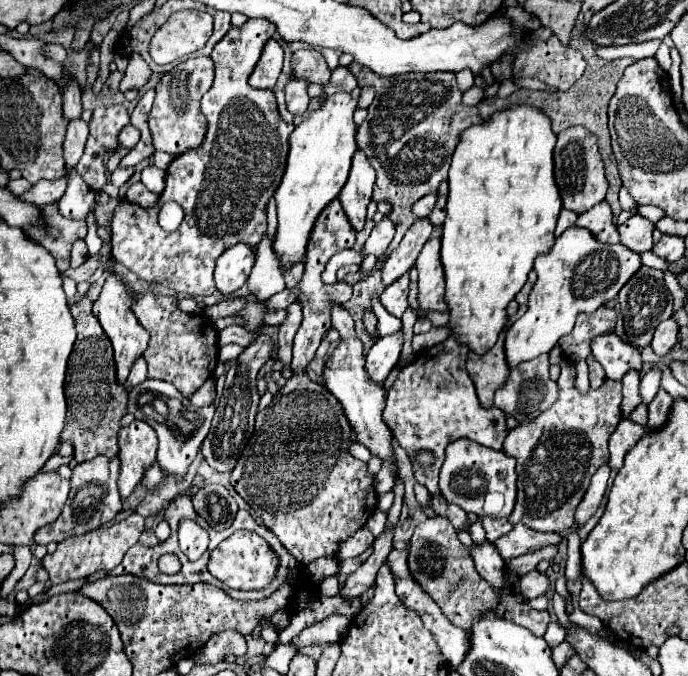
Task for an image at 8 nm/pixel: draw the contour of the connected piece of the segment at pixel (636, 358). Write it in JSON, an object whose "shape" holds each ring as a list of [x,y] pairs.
{"shape":[[[615,333],[609,337],[597,337],[593,341],[593,357],[603,365],[605,375],[613,381],[621,381],[631,369],[641,371],[641,351],[627,341],[619,339]]]}

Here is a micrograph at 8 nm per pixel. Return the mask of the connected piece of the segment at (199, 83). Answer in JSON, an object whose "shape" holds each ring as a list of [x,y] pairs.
{"shape":[[[193,57],[175,65],[157,83],[157,95],[149,113],[149,129],[157,151],[165,151],[171,157],[179,157],[189,149],[197,149],[207,133],[207,119],[201,113],[201,97],[213,83],[211,57]]]}

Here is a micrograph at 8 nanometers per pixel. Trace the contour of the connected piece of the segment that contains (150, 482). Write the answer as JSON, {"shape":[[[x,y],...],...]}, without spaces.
{"shape":[[[157,463],[149,469],[149,473],[143,477],[143,481],[141,481],[141,485],[143,487],[147,487],[147,489],[153,489],[157,483],[161,483],[161,481],[165,481],[167,477],[165,477],[165,473],[161,473],[159,469],[157,469]]]}

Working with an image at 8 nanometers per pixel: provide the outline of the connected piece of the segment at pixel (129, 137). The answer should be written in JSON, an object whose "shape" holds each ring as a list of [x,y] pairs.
{"shape":[[[127,125],[127,127],[123,127],[123,131],[119,133],[119,145],[121,145],[121,147],[127,147],[127,149],[133,149],[133,147],[137,145],[139,137],[141,137],[139,129],[135,129],[133,125]]]}

